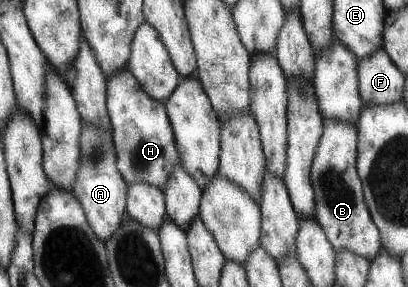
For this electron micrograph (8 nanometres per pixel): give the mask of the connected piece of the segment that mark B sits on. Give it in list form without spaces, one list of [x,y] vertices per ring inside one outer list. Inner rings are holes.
[[[322,117],[322,133],[318,138],[311,164],[309,184],[313,191],[313,216],[335,250],[347,249],[365,260],[371,260],[381,249],[379,231],[365,204],[362,186],[356,173],[356,126],[350,120]]]

